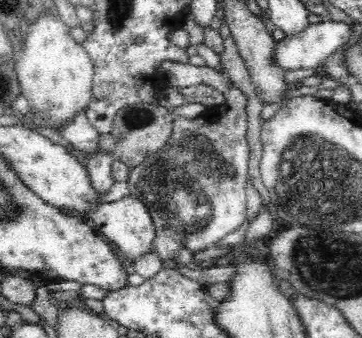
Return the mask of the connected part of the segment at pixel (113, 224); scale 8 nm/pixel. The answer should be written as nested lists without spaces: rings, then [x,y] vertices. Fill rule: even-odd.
[[[129,194],[120,200],[100,204],[89,216],[89,220],[102,236],[114,244],[122,259],[129,264],[135,263],[141,255],[153,252],[153,240],[156,238],[156,226],[153,225],[148,206],[139,194]]]

